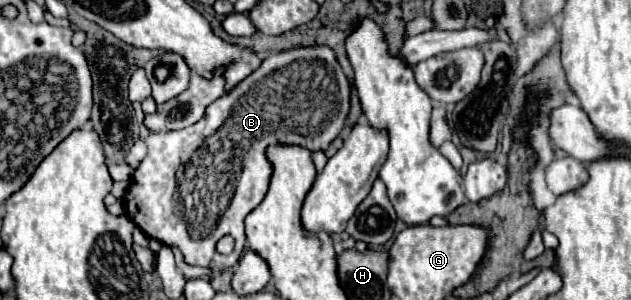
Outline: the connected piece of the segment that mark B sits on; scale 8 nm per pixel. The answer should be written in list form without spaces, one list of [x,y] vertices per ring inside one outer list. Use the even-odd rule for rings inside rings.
[[[297,47],[269,55],[257,71],[239,83],[239,87],[211,103],[199,123],[171,133],[151,133],[145,139],[147,155],[135,169],[123,197],[127,217],[147,237],[169,247],[179,247],[187,265],[219,271],[233,267],[245,247],[243,219],[263,201],[271,179],[271,163],[267,163],[265,157],[267,147],[271,143],[295,143],[311,151],[327,149],[345,125],[349,113],[349,93],[351,83],[329,47]],[[225,235],[235,239],[233,253],[229,255],[221,255],[215,249],[217,241]]]

